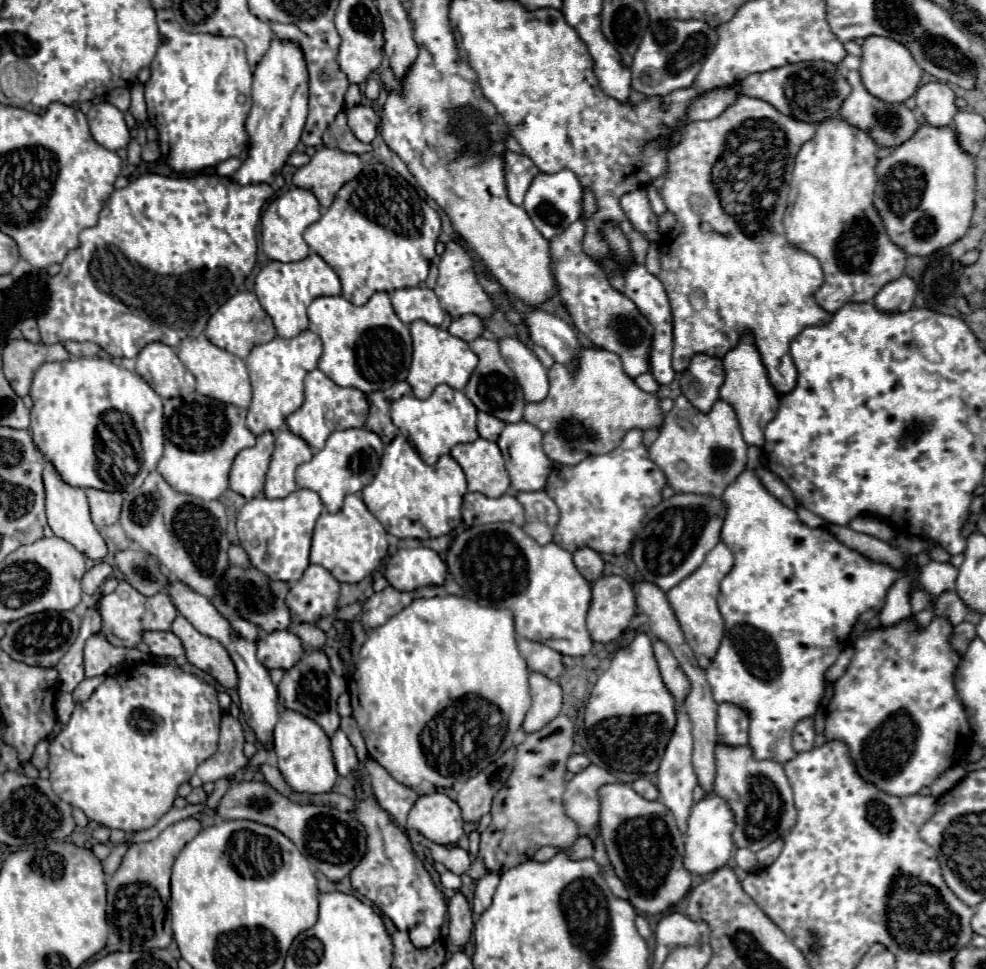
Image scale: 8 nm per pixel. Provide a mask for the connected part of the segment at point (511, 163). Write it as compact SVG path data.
M506 152L504 164L506 164L508 196L510 196L512 204L520 206L524 202L524 194L528 192L528 186L532 184L532 178L536 178L536 174L540 174L540 170L528 156L520 156L514 152Z

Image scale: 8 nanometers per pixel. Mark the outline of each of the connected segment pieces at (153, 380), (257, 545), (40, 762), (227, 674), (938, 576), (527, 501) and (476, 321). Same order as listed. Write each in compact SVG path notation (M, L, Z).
M152 342L142 352L144 356L136 362L136 372L142 374L162 398L181 396L182 400L192 400L192 396L200 394L196 392L194 374L184 368L170 346Z
M296 490L286 498L270 500L270 498L252 498L238 512L236 530L242 548L246 550L252 566L262 570L272 580L296 582L302 578L310 560L310 544L312 532L318 516L322 514L324 504L320 496L312 490Z
M44 738L44 740L36 746L36 750L34 750L32 758L30 758L30 762L32 762L38 770L42 770L42 768L48 766L48 748L50 748L50 740Z
M178 616L174 620L172 632L182 640L184 650L186 650L186 658L190 664L208 672L224 688L238 686L236 668L230 660L226 648L218 640L202 636L184 616Z
M930 560L922 568L920 582L922 582L922 588L932 596L938 596L946 590L954 590L956 588L956 566L950 562L942 564L942 562Z
M544 490L516 492L516 498L526 510L524 532L528 536L532 536L538 544L552 542L554 526L560 518L560 512L558 512L558 506L554 504L554 500Z
M466 314L466 316L460 316L456 320L452 320L448 332L456 338L462 338L464 342L472 342L474 338L478 338L484 330L484 324L478 316L474 314Z

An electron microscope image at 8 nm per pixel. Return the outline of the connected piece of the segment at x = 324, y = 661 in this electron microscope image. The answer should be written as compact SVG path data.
M314 650L308 656L308 662L298 662L296 666L292 666L292 670L286 670L282 682L278 684L280 706L296 710L296 712L304 714L306 718L312 718L330 738L340 728L336 700L342 692L346 692L346 680L332 672L332 666L322 650Z

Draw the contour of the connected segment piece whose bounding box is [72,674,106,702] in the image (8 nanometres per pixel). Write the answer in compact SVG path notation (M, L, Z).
M104 674L102 676L94 676L94 678L84 678L80 684L78 684L78 688L72 692L72 696L74 696L74 700L76 702L84 702L84 700L88 700L90 696L92 696L92 692L96 690L96 686L100 684L100 682L104 682Z

